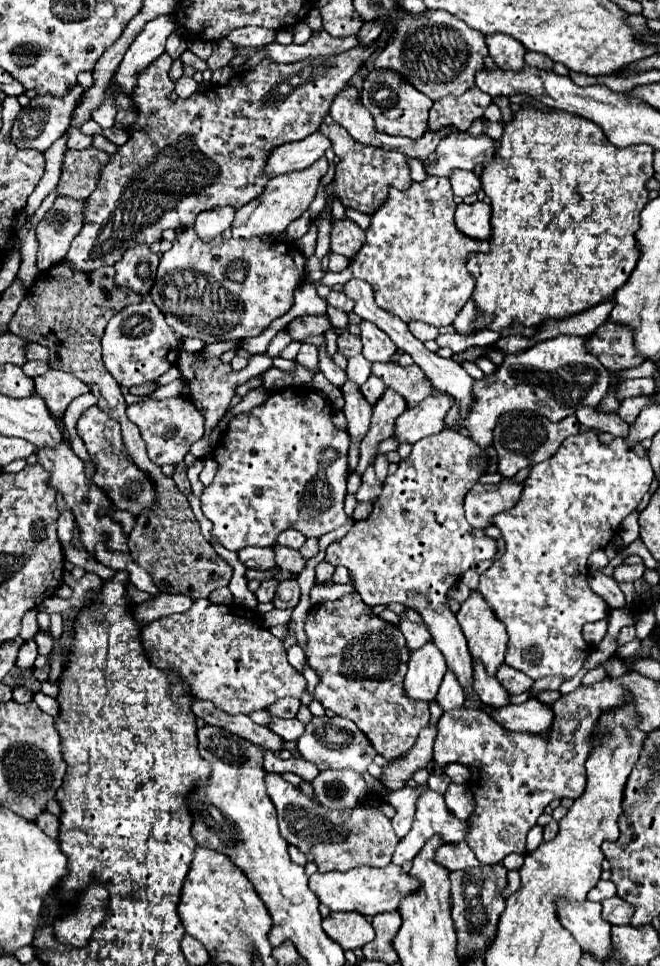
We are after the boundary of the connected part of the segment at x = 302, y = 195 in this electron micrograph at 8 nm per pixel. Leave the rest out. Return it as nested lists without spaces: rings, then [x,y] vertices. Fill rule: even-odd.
[[[321,158],[315,162],[315,166],[309,166],[307,170],[299,170],[299,172],[291,172],[291,174],[281,174],[279,178],[271,178],[269,184],[265,186],[263,194],[257,200],[249,202],[247,206],[243,206],[235,212],[235,220],[231,224],[233,236],[237,240],[251,240],[253,236],[285,232],[285,228],[293,220],[297,220],[313,202],[319,182],[325,176],[327,168],[329,168],[327,158]]]

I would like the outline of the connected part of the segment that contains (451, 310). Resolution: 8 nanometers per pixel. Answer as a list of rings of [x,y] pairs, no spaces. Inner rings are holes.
[[[429,176],[421,184],[413,182],[413,186],[403,192],[391,188],[389,200],[371,216],[367,240],[363,248],[355,254],[351,264],[338,273],[327,271],[325,276],[313,282],[313,285],[316,288],[320,285],[333,287],[336,284],[345,284],[351,278],[361,278],[373,288],[377,306],[403,318],[403,322],[421,320],[437,328],[453,324],[453,320],[457,318],[465,302],[471,298],[475,288],[475,278],[467,270],[467,258],[473,252],[483,252],[483,254],[489,252],[489,242],[467,238],[455,228],[453,214],[455,214],[455,202],[453,202],[453,190],[447,178]]]

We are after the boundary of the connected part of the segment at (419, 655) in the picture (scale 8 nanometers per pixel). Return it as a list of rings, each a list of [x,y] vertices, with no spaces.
[[[427,642],[421,650],[411,652],[409,670],[403,680],[403,690],[407,698],[433,702],[445,676],[445,670],[445,658],[433,642]]]

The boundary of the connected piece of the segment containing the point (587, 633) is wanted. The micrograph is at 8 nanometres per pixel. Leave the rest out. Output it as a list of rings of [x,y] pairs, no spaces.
[[[607,618],[583,626],[583,638],[587,640],[589,646],[597,646],[603,640],[605,632],[607,632]]]

